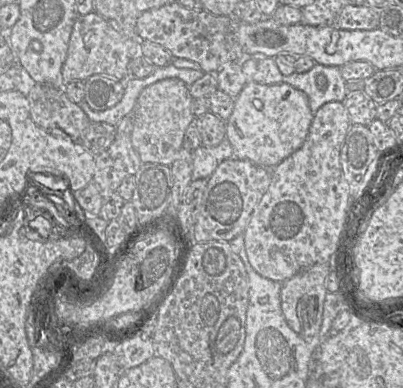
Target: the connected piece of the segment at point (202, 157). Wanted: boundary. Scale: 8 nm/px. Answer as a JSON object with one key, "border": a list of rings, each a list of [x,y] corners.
{"border":[[[225,138],[214,147],[200,146],[192,151],[192,179],[208,179],[224,160],[234,158],[233,148]]]}

